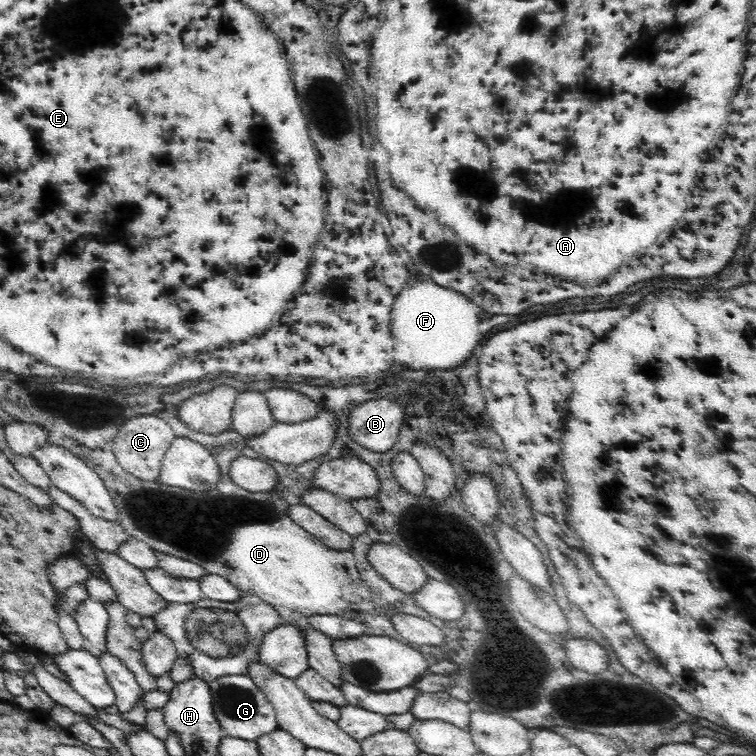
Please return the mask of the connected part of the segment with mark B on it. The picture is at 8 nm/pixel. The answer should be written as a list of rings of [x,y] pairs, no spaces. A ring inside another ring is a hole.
[[[378,398],[362,402],[346,418],[348,437],[367,450],[385,453],[397,442],[404,412],[398,401]]]

